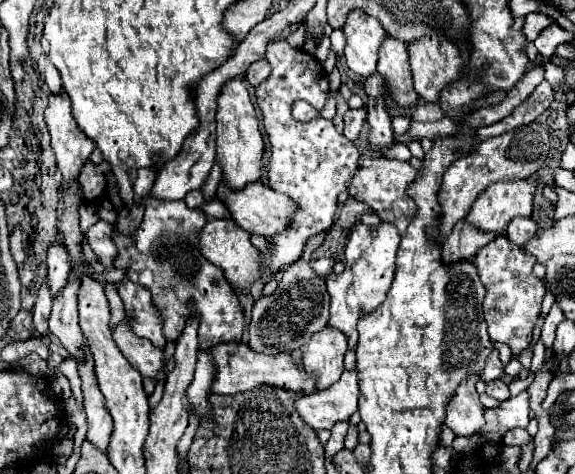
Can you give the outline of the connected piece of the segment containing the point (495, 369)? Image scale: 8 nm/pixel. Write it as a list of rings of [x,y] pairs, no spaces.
[[[492,350],[490,352],[490,358],[486,358],[486,366],[482,370],[480,380],[482,382],[490,382],[490,380],[496,380],[500,376],[502,376],[502,366],[500,366],[500,360],[498,360],[498,352]]]

